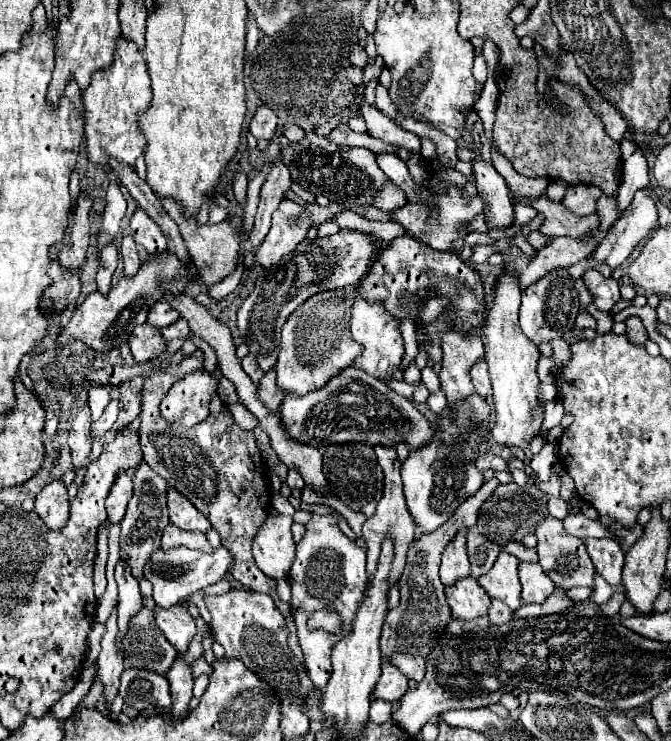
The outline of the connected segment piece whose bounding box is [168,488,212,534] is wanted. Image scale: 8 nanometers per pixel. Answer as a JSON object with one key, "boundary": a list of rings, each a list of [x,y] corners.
{"boundary":[[[172,488],[168,490],[168,512],[170,512],[170,522],[176,524],[178,528],[184,528],[190,532],[204,532],[204,534],[212,528],[208,518],[200,514],[186,496],[182,496]]]}

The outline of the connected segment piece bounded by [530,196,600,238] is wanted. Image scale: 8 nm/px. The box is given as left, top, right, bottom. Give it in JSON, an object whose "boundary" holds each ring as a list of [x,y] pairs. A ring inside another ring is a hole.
{"boundary":[[[544,196],[534,200],[530,206],[536,208],[536,212],[544,214],[546,220],[540,226],[540,232],[546,236],[584,238],[598,232],[598,226],[600,226],[598,214],[590,214],[584,218],[572,216],[572,212],[568,212],[560,202],[550,202]]]}

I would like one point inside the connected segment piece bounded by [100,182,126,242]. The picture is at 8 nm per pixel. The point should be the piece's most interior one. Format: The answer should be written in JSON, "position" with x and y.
{"position":[115,204]}

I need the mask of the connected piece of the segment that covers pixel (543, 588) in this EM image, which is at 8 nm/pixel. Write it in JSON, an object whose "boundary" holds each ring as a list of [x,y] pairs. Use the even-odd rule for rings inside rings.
{"boundary":[[[522,562],[518,566],[520,582],[522,582],[522,602],[544,602],[552,592],[554,584],[548,578],[548,574],[542,570],[540,562]]]}

